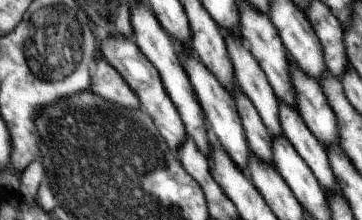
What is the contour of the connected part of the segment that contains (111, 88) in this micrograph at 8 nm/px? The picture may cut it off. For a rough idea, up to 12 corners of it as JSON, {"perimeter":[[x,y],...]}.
{"perimeter":[[103,58],[91,91],[119,106],[140,107],[135,91]]}

